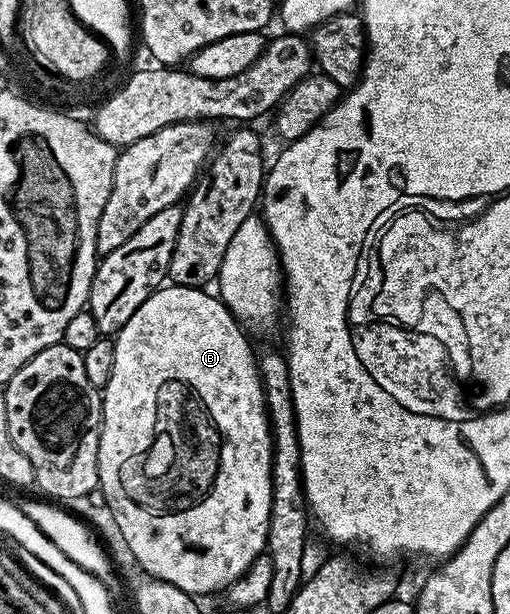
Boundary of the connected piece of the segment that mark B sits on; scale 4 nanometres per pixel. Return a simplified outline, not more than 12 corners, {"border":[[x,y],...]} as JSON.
{"border":[[164,284],[113,337],[98,492],[142,572],[264,556],[256,350]]}

